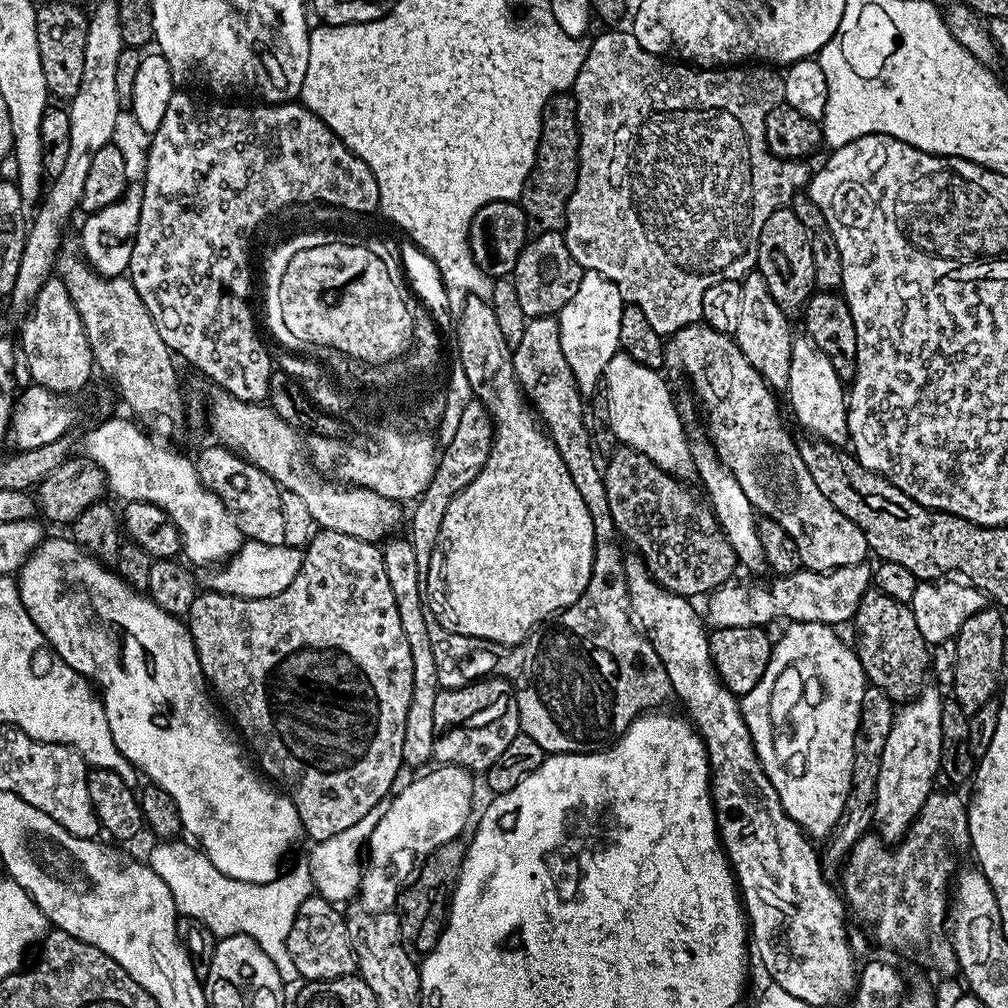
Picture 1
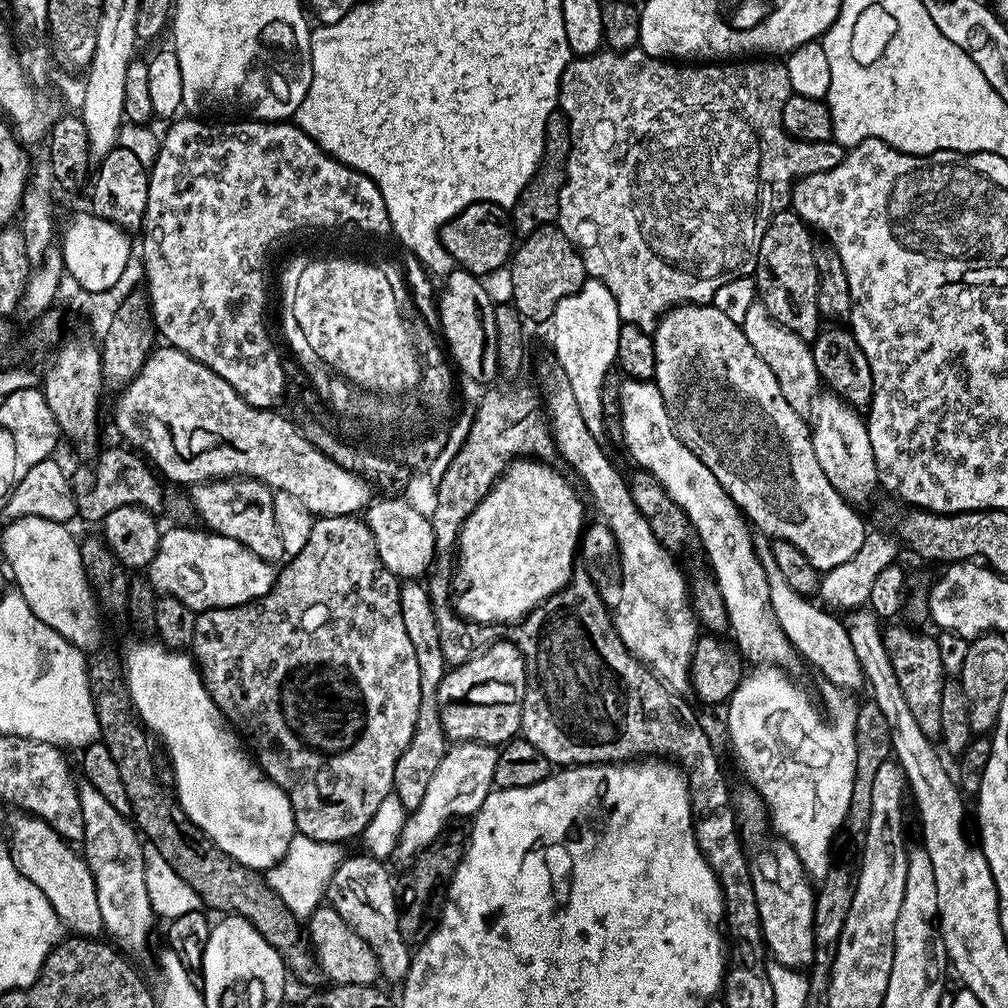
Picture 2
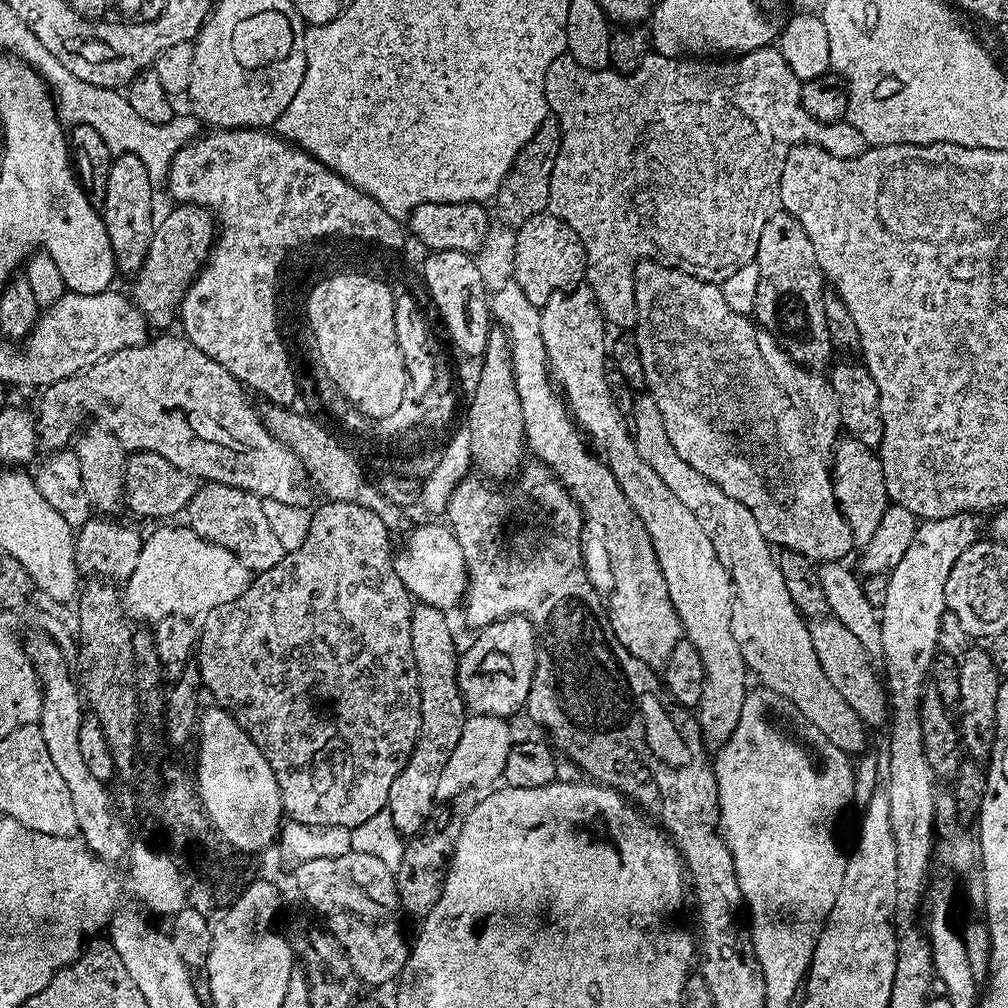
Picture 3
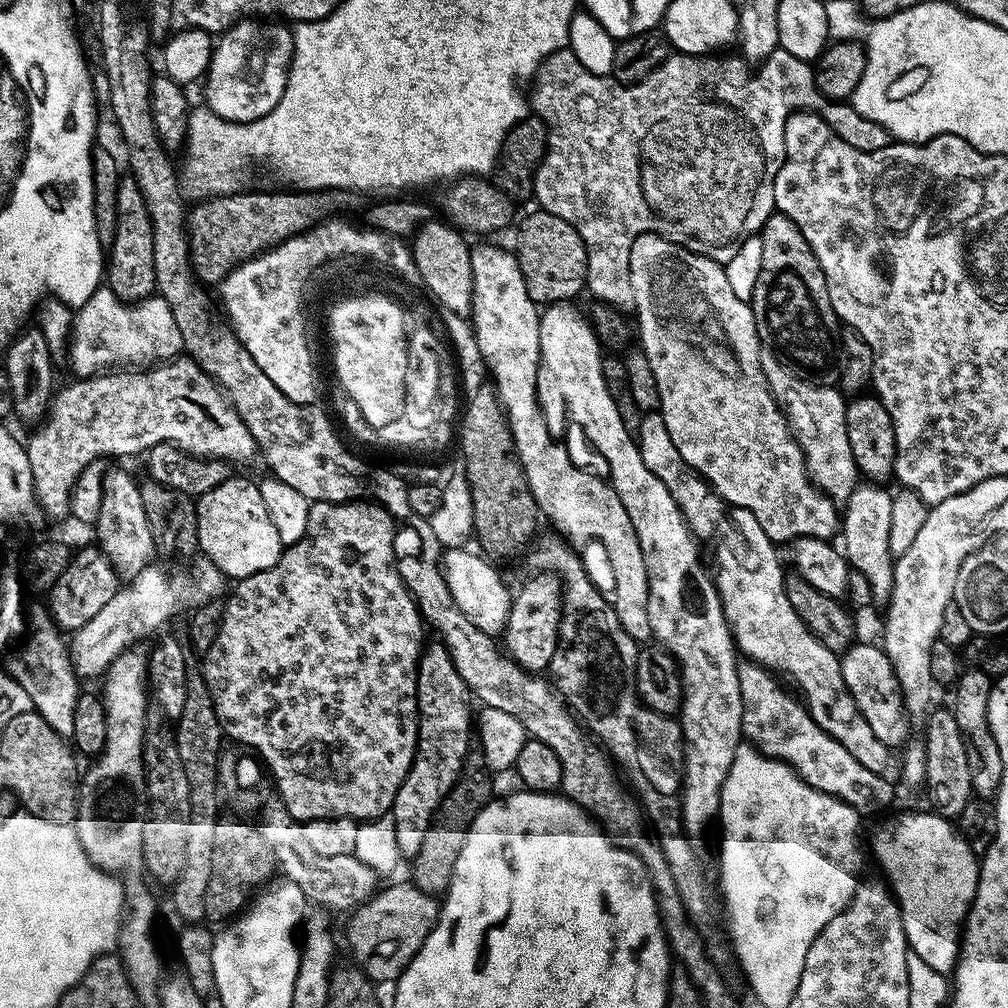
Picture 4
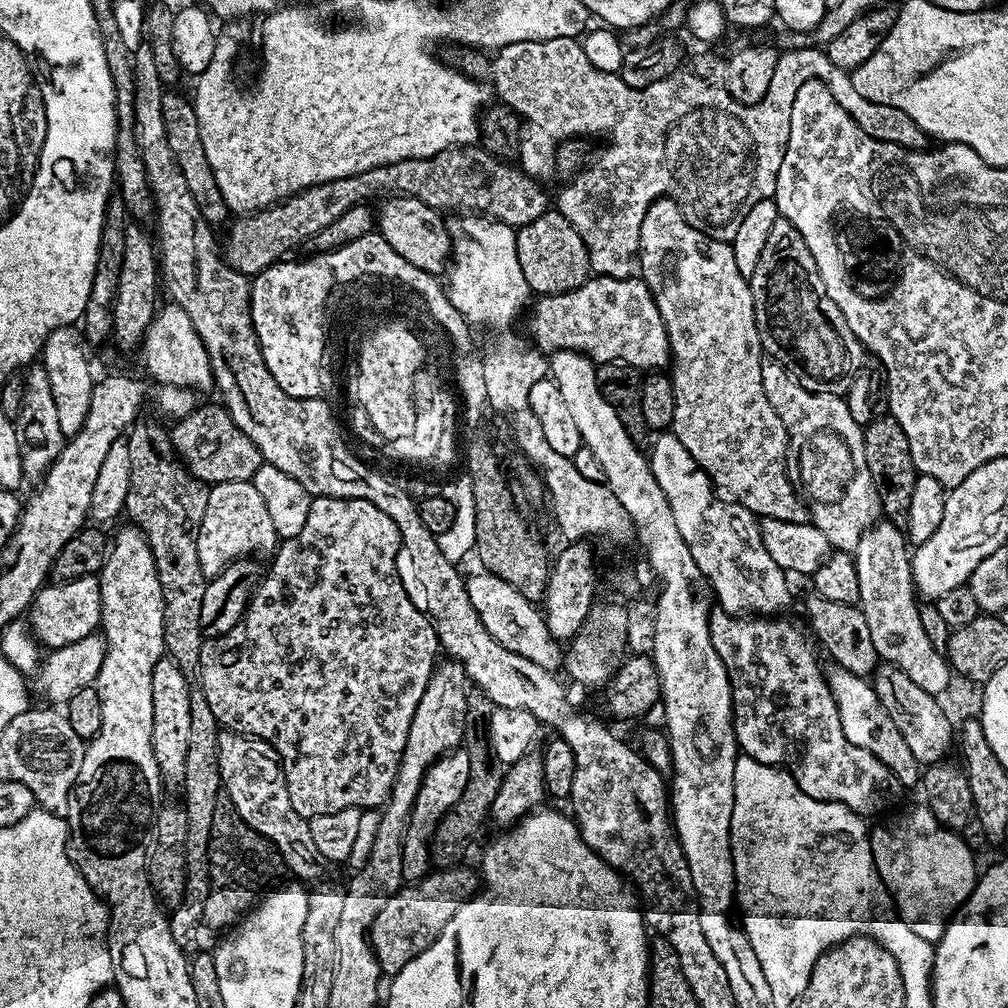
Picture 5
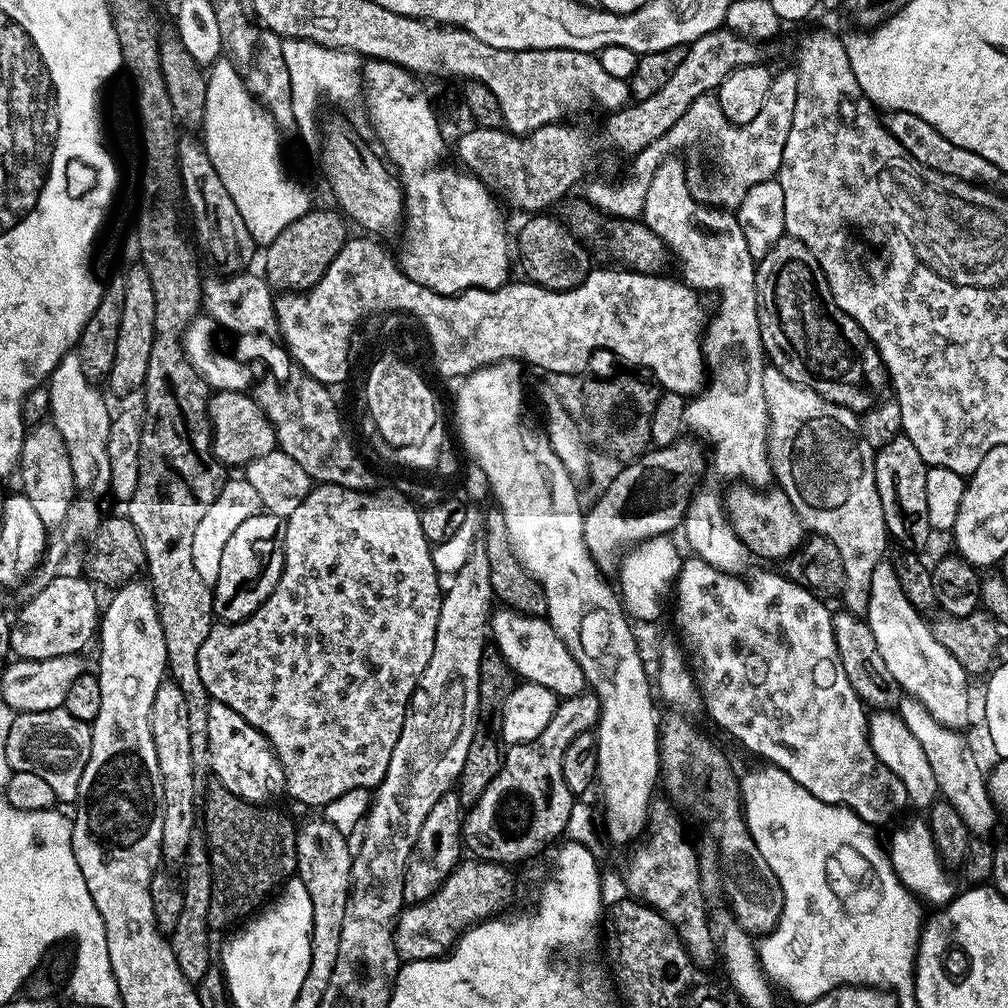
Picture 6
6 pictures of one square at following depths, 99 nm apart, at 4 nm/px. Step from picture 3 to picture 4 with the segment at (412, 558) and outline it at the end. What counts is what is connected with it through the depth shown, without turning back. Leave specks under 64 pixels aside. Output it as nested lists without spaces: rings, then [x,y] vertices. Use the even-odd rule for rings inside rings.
[[[467,547],[450,548],[443,553],[442,567],[446,586],[462,614],[470,618],[478,630],[493,638],[499,637],[508,624],[508,612],[512,609],[513,593],[508,593],[502,577],[496,573],[497,565],[489,562],[483,555],[468,552]]]

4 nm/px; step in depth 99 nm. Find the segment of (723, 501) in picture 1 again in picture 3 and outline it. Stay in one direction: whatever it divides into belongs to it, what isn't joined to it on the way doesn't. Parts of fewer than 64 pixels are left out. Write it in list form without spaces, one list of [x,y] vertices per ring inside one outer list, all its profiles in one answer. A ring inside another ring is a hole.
[[[821,618],[811,621],[808,633],[814,642],[814,654],[818,654],[818,662],[822,666],[822,672],[826,678],[830,678],[830,686],[842,694],[842,698],[858,714],[858,718],[865,726],[880,724],[889,719],[890,705],[888,702],[888,692],[885,685],[876,677],[876,672],[872,669],[873,661],[870,659],[867,650],[838,622],[835,618]]]

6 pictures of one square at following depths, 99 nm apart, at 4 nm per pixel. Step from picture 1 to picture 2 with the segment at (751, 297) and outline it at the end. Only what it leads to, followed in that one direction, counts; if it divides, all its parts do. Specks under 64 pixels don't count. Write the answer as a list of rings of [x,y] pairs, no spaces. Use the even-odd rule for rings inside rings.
[[[759,302],[750,306],[742,327],[750,346],[758,350],[758,358],[762,358],[762,362],[766,362],[770,370],[774,370],[774,378],[778,378],[778,386],[782,386],[782,398],[786,398],[786,402],[790,402],[794,410],[803,413],[811,405],[822,384],[818,370],[814,366],[809,341],[798,338],[798,334],[783,328],[768,313],[766,306]]]

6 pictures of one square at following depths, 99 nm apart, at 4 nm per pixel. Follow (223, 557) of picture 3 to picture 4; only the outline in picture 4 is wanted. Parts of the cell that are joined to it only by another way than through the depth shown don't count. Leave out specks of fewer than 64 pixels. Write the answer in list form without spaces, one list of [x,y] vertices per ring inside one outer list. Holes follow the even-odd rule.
[[[207,557],[197,558],[199,559],[190,570],[190,577],[184,572],[178,572],[172,581],[169,574],[158,568],[158,565],[148,565],[132,581],[125,583],[114,597],[86,622],[86,626],[79,628],[70,640],[72,669],[77,677],[103,677],[113,664],[114,658],[120,656],[128,647],[139,643],[140,638],[160,629],[184,604],[188,609],[195,610],[219,599],[226,584],[226,577]]]

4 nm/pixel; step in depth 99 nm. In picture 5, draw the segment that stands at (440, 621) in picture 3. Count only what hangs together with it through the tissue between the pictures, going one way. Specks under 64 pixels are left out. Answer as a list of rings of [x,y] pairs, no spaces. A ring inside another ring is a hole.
[[[453,750],[445,752],[443,756],[436,759],[426,770],[426,774],[422,778],[422,786],[418,790],[418,798],[412,807],[412,813],[408,819],[408,825],[404,831],[404,841],[402,842],[402,874],[405,881],[415,882],[424,879],[429,875],[432,863],[432,839],[438,830],[438,822],[442,822],[442,818],[446,814],[446,810],[450,806],[454,806],[454,802],[458,802],[458,798],[462,798],[462,790],[466,790],[466,782],[470,779],[470,754],[466,754],[462,750]]]

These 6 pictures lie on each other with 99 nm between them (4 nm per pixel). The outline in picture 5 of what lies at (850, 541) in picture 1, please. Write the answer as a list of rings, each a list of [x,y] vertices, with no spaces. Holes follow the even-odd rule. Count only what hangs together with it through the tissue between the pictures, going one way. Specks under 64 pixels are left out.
[[[661,198],[654,201],[646,210],[646,218],[642,218],[640,227],[640,243],[638,245],[638,276],[644,281],[654,302],[658,306],[658,314],[664,319],[666,334],[668,335],[668,346],[670,349],[670,375],[672,377],[672,393],[674,394],[674,418],[670,431],[690,450],[690,458],[698,462],[698,466],[712,480],[712,486],[716,493],[717,501],[728,506],[745,508],[753,517],[766,520],[781,520],[782,522],[809,523],[808,509],[804,501],[800,499],[797,489],[790,482],[786,471],[788,458],[788,435],[782,426],[782,418],[770,406],[770,398],[766,398],[766,390],[762,390],[762,349],[760,346],[760,335],[754,318],[754,302],[752,301],[752,286],[742,274],[739,273],[735,262],[734,250],[731,243],[723,240],[713,240],[704,235],[694,226],[690,226],[684,220],[684,214],[680,212],[680,206],[671,198]]]

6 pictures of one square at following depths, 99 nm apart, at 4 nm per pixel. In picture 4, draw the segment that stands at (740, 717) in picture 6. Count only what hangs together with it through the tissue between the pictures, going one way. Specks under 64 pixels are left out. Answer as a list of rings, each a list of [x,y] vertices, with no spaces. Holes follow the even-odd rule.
[[[744,662],[738,670],[742,690],[742,726],[744,736],[765,756],[791,766],[812,788],[837,796],[858,814],[884,812],[892,804],[896,792],[887,775],[866,770],[842,742],[838,742],[809,714],[803,699],[791,696],[763,664]]]

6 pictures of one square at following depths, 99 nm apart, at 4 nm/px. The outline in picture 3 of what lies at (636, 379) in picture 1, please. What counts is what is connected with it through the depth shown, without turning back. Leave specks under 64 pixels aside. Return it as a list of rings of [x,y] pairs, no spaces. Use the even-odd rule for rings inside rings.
[[[640,394],[636,405],[632,408],[630,428],[634,433],[638,454],[674,490],[674,498],[698,518],[702,530],[706,530],[706,538],[714,542],[716,556],[732,579],[732,633],[734,642],[738,642],[738,650],[742,650],[742,658],[756,676],[772,692],[792,700],[792,704],[821,732],[828,736],[833,749],[844,754],[860,754],[865,751],[864,743],[868,736],[866,726],[850,710],[850,706],[830,686],[830,678],[822,672],[818,662],[818,654],[814,654],[814,642],[808,633],[809,625],[805,617],[790,602],[790,593],[786,590],[786,582],[782,582],[782,570],[773,545],[758,530],[758,522],[754,522],[754,514],[742,502],[730,498],[717,484],[710,482],[698,470],[694,470],[670,446],[670,438],[666,438],[666,426],[662,426],[662,414],[651,396]]]

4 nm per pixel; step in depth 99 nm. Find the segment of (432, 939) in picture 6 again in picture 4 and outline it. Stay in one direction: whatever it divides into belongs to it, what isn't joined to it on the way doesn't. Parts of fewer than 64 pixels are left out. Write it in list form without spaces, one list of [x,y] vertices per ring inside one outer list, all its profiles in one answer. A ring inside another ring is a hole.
[[[411,882],[383,888],[347,917],[348,948],[352,951],[351,959],[369,980],[395,982],[432,933],[432,927],[440,916],[440,904],[433,893],[423,892]]]

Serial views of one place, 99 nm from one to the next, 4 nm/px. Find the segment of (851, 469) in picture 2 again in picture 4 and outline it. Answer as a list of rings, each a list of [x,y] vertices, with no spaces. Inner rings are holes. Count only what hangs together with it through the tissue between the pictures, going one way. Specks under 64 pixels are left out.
[[[860,482],[842,508],[842,551],[851,567],[870,582],[872,599],[887,601],[894,586],[896,565],[890,550],[890,506],[893,493],[875,482]]]

